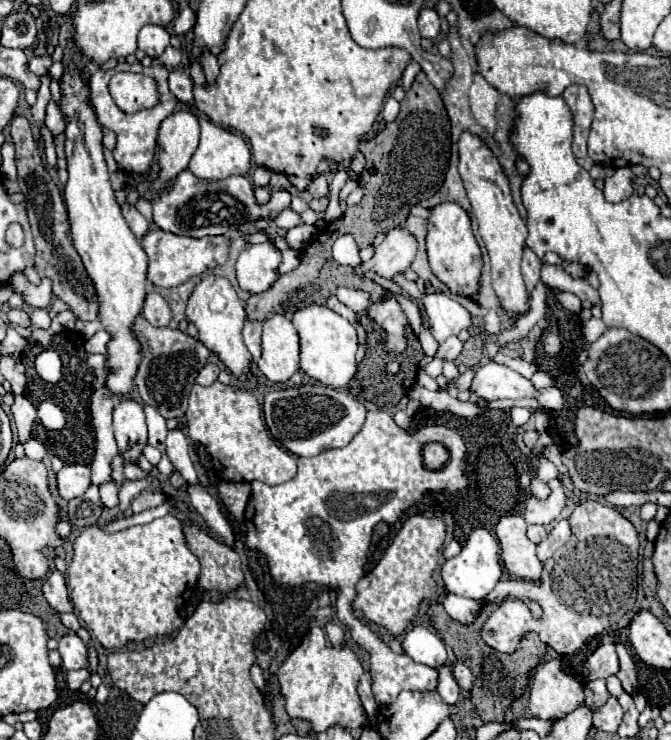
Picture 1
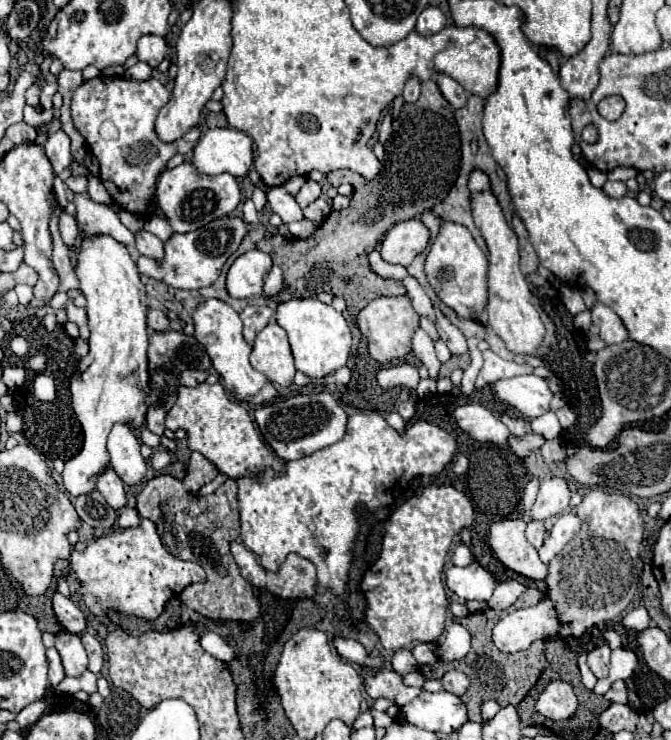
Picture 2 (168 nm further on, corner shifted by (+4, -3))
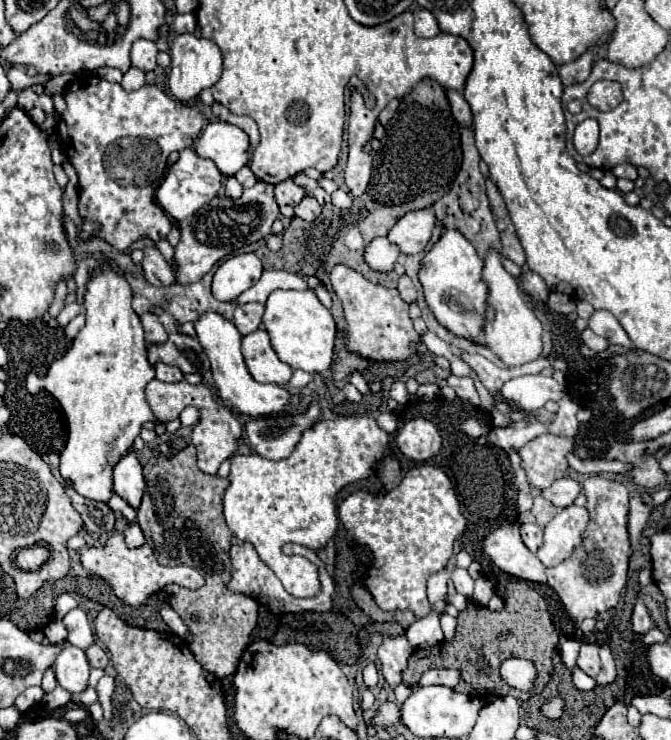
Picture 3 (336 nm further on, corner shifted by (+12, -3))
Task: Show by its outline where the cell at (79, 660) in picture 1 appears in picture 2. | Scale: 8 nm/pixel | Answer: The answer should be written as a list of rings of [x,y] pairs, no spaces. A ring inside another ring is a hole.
[[[58,632],[56,634],[56,650],[62,656],[62,664],[66,670],[66,676],[82,676],[88,668],[88,656],[84,650],[84,644],[80,636],[72,632]]]

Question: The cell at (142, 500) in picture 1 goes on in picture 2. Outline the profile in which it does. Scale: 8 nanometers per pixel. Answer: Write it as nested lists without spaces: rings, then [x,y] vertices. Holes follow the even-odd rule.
[[[192,452],[186,476],[180,480],[170,474],[158,474],[156,478],[148,480],[136,498],[136,508],[142,518],[150,518],[154,524],[162,526],[162,542],[170,554],[178,556],[180,560],[198,562],[206,570],[208,578],[204,584],[192,584],[180,592],[180,600],[188,608],[214,622],[240,622],[256,626],[260,618],[260,604],[254,596],[254,588],[240,576],[230,554],[230,542],[240,536],[236,482],[224,482],[210,496],[198,494],[198,490],[216,476],[216,466],[200,452]]]

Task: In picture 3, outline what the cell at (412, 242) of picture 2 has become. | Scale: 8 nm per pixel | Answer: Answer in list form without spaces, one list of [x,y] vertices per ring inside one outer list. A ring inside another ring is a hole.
[[[416,210],[402,216],[388,232],[388,240],[400,248],[402,254],[418,254],[430,242],[436,216],[430,210]]]

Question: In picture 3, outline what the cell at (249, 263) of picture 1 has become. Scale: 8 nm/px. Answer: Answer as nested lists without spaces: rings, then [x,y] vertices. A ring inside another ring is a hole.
[[[240,254],[228,258],[214,274],[212,294],[216,300],[236,300],[244,290],[258,282],[262,262],[256,254]]]

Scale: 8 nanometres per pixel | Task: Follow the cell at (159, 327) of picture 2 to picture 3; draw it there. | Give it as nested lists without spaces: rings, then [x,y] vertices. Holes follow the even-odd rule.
[[[146,312],[140,316],[144,332],[146,332],[146,342],[148,344],[162,344],[168,340],[168,334],[164,330],[164,326],[158,322],[158,316],[152,312]]]

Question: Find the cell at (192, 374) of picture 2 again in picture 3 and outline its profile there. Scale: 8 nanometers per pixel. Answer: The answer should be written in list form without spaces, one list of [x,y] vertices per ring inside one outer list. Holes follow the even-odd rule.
[[[156,364],[154,370],[156,370],[156,378],[162,380],[162,382],[180,382],[180,380],[184,380],[184,374],[182,374],[180,368],[176,368],[176,366]]]

